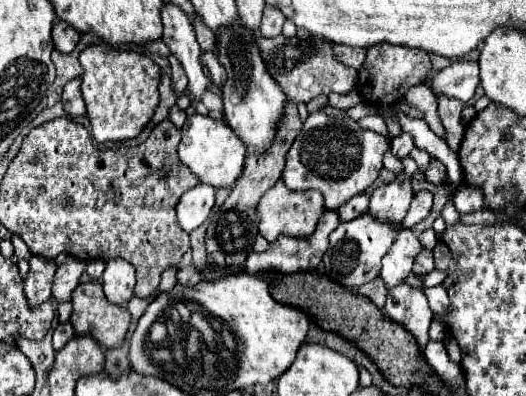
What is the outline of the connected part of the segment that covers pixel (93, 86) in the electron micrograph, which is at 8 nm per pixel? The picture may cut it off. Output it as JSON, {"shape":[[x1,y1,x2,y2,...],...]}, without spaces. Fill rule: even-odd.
{"shape":[[89,46,79,56,83,66,83,98,91,132,97,142,117,142,139,136,159,106,161,68,145,54]]}

